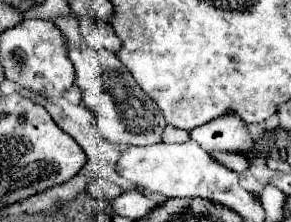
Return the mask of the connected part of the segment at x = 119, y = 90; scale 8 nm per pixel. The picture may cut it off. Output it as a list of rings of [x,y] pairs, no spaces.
[[[52,18],[58,28],[62,28],[68,44],[70,44],[70,60],[76,68],[74,86],[82,90],[82,106],[88,108],[94,118],[100,134],[114,142],[126,146],[150,146],[162,142],[162,130],[166,128],[166,120],[160,108],[138,88],[134,76],[126,72],[124,64],[118,60],[116,54],[100,50],[90,56],[90,46],[82,40],[78,32],[78,18]]]

